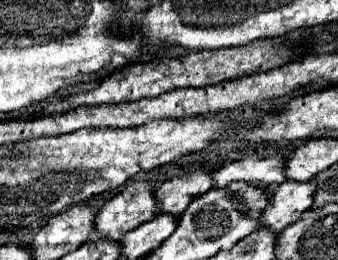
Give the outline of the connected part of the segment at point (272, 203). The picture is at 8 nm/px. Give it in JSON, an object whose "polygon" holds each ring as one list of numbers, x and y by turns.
{"polygon":[[315,179,305,183,301,181,283,181,281,185,269,187,269,205,263,211,263,225,275,233,283,231,287,225,301,219,301,213,311,209,313,193,317,189]]}

